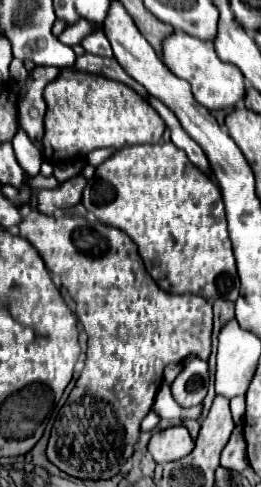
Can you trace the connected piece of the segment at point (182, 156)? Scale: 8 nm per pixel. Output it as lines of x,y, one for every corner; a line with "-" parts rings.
175,144
125,146
117,150
111,158
99,164
93,178
87,180
81,204
87,208
87,212
95,214
105,224
111,224
131,236
139,248
147,272
165,292
191,292
207,300
215,300
219,296
225,300
237,300
239,278
235,270
231,240
227,234
221,192
217,184
199,168
195,168
187,160
187,154

